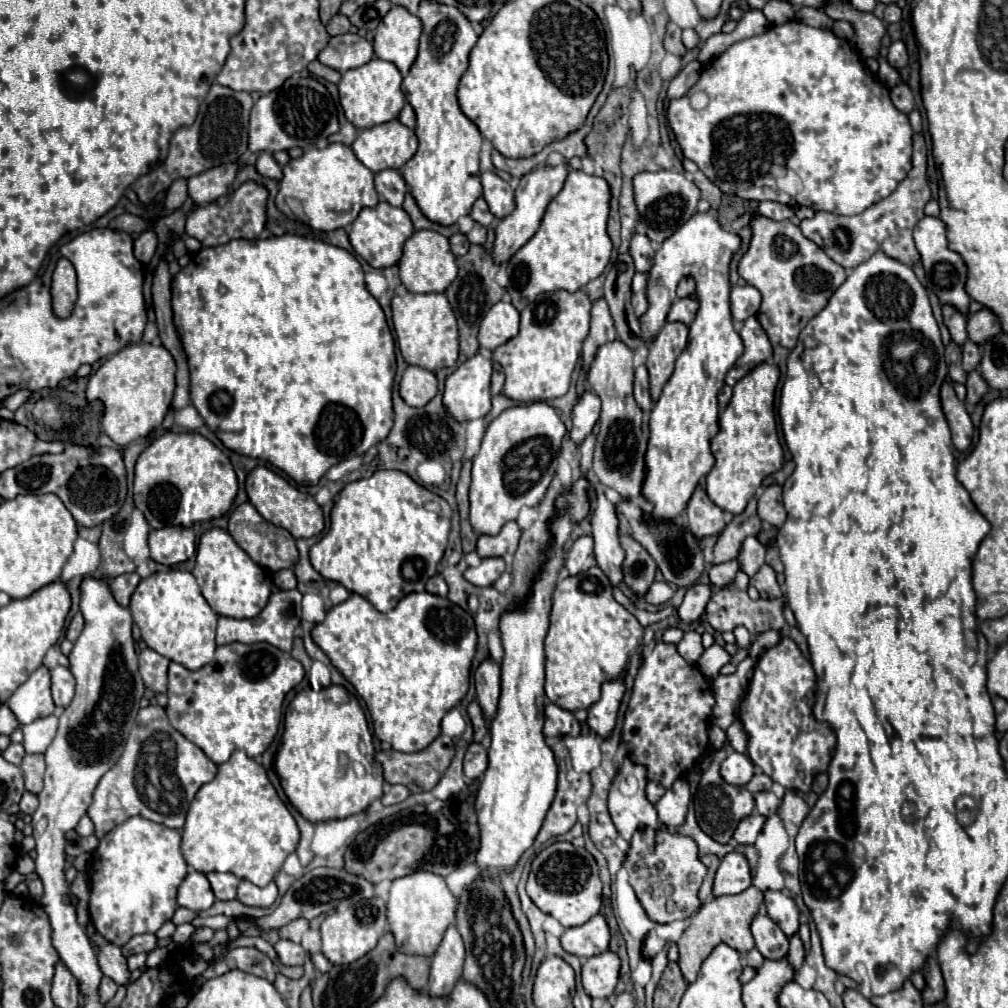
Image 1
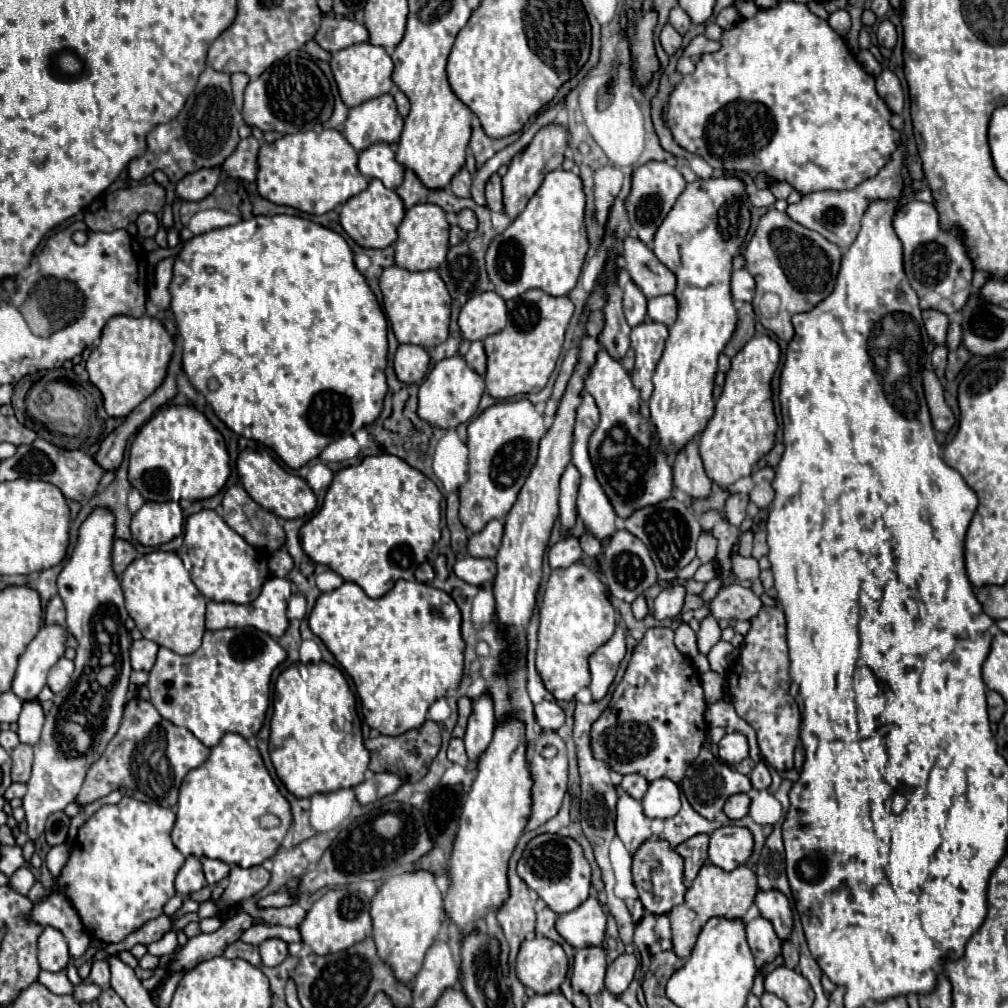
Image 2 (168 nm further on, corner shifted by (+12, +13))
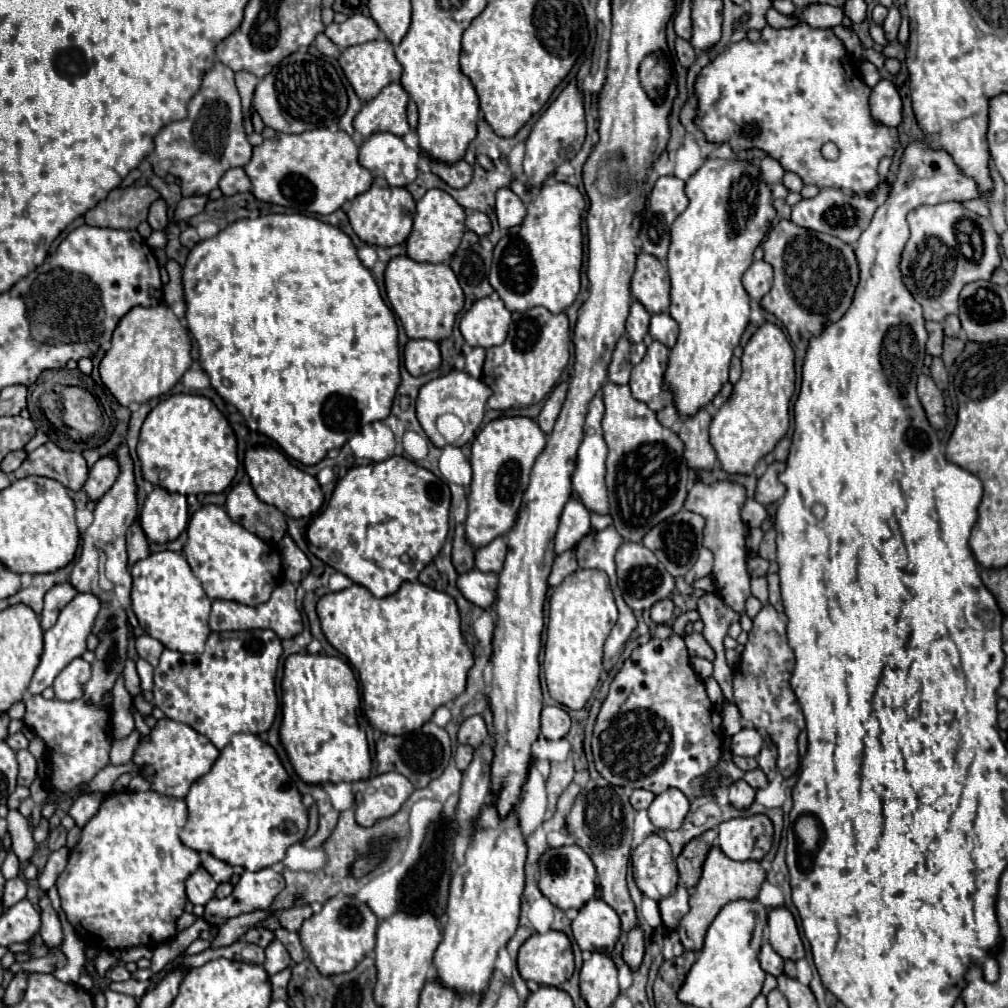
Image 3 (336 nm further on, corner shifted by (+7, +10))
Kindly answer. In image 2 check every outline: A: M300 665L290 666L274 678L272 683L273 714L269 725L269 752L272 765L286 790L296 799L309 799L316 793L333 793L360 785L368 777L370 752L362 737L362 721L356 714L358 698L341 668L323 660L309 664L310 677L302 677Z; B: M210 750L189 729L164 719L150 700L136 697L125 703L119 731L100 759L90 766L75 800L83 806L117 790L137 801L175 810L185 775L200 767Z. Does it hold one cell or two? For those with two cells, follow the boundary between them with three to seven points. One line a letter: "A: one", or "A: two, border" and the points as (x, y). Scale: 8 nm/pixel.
A: one
B: one

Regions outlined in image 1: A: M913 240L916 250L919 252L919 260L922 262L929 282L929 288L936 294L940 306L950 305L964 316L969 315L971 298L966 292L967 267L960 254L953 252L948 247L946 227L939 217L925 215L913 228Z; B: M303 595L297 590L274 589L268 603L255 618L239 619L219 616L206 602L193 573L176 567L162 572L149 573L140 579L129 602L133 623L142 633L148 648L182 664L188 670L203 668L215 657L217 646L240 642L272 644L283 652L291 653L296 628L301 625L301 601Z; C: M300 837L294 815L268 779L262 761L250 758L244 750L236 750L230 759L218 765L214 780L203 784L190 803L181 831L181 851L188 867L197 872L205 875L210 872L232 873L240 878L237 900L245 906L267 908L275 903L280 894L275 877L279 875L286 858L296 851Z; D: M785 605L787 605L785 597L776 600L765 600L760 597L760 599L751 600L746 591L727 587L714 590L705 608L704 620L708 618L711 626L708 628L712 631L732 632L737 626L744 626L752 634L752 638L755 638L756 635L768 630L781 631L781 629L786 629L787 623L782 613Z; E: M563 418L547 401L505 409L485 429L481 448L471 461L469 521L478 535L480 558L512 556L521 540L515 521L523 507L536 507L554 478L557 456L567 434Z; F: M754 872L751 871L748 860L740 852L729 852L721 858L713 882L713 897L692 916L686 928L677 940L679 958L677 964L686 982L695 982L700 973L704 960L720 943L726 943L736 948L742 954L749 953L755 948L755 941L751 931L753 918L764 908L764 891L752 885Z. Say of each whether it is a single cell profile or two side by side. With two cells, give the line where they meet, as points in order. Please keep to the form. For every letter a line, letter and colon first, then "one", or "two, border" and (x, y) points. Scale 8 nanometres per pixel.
A: one
B: two, border (219, 616), (216, 620), (214, 636), (214, 641), (217, 645)
C: two, border (241, 879), (248, 879), (260, 886), (265, 885), (269, 881), (274, 881)
D: one
E: two, border (514, 521), (508, 521), (494, 535), (482, 534), (478, 536)
F: two, border (751, 885), (738, 893), (716, 895), (713, 897)

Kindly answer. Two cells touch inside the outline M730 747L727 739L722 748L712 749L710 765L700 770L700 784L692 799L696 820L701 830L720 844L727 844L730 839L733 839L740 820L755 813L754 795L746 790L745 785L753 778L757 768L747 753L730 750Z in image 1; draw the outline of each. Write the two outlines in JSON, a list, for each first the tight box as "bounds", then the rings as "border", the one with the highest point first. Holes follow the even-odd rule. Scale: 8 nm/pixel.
[{"bounds":[692,739,755,844],"border":[[[727,739],[722,748],[712,749],[710,765],[706,769],[700,770],[700,784],[698,784],[698,790],[693,794],[692,799],[696,820],[701,830],[720,844],[727,844],[730,839],[733,839],[734,831],[740,820],[755,813],[754,795],[746,790],[745,786],[734,786],[734,784],[726,782],[720,774],[722,761],[727,758],[730,747],[729,739]]]},{"bounds":[720,750,757,786],"border":[[[730,750],[722,761],[720,774],[726,782],[734,786],[745,786],[753,778],[757,768],[747,753]]]}]

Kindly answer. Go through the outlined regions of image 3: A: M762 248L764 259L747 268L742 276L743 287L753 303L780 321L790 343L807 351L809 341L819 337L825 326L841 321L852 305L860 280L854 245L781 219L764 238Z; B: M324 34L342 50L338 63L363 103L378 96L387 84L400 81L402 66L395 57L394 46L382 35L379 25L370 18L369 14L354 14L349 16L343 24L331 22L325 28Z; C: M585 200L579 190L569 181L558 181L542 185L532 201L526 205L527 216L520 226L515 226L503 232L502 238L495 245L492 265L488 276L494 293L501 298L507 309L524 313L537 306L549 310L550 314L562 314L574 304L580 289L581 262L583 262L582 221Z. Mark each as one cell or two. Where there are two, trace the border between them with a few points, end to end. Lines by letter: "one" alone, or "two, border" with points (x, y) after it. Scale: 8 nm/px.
A: two, border (764, 258), (772, 267), (773, 280), (770, 289), (758, 303)
B: two, border (382, 36), (363, 43), (349, 45), (342, 51)
C: one

